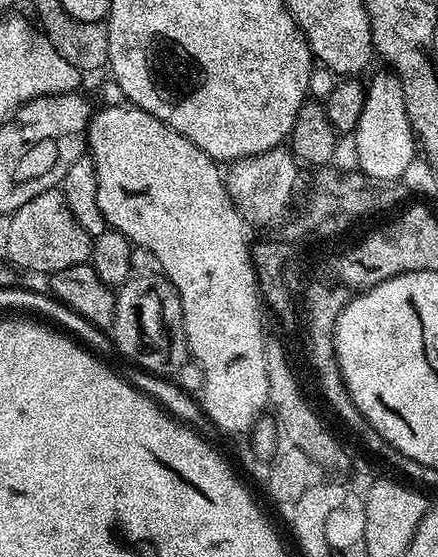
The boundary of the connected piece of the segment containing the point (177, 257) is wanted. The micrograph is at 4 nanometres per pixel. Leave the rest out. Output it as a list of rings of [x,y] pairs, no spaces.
[[[130,104],[124,106],[112,106],[111,108],[102,106],[91,115],[90,129],[86,132],[86,143],[88,145],[88,155],[95,164],[96,172],[96,202],[99,204],[100,214],[106,220],[107,225],[115,228],[120,234],[124,234],[130,239],[131,245],[139,249],[147,248],[152,255],[158,259],[158,264],[166,279],[174,284],[178,291],[178,297],[182,303],[182,313],[184,314],[184,334],[186,335],[186,345],[190,348],[192,360],[200,366],[203,371],[202,393],[200,396],[200,407],[205,419],[210,420],[222,432],[243,432],[249,433],[259,417],[267,411],[270,395],[268,394],[268,374],[266,370],[266,345],[262,340],[262,312],[260,307],[259,288],[255,281],[253,262],[250,259],[251,241],[246,241],[246,228],[244,217],[234,205],[234,200],[230,197],[230,192],[226,189],[224,172],[216,161],[207,152],[200,150],[184,134],[172,130],[160,118],[148,114],[144,110],[133,107]]]

